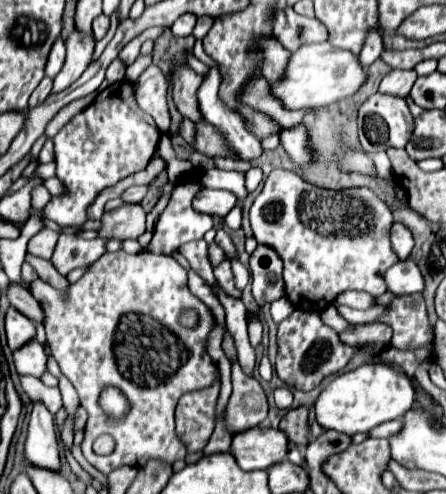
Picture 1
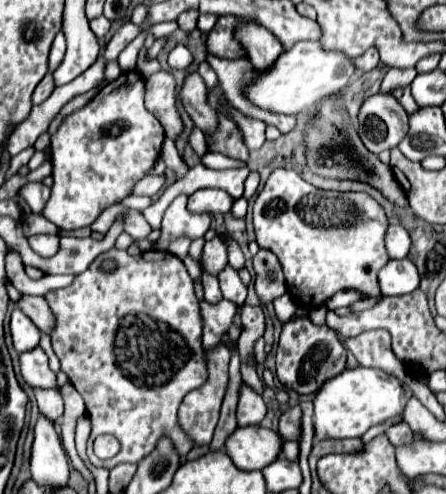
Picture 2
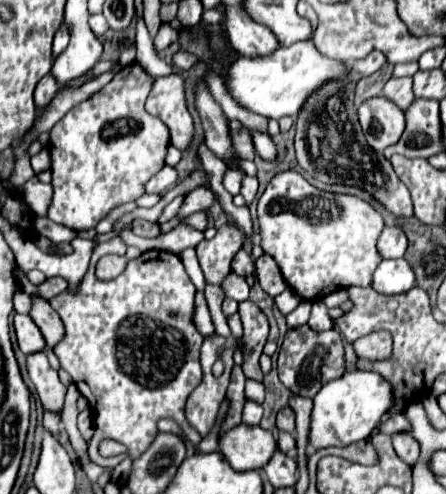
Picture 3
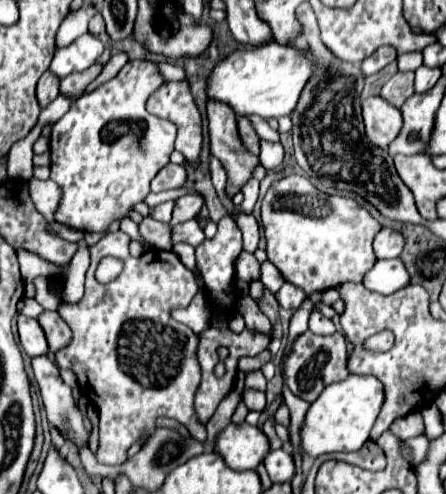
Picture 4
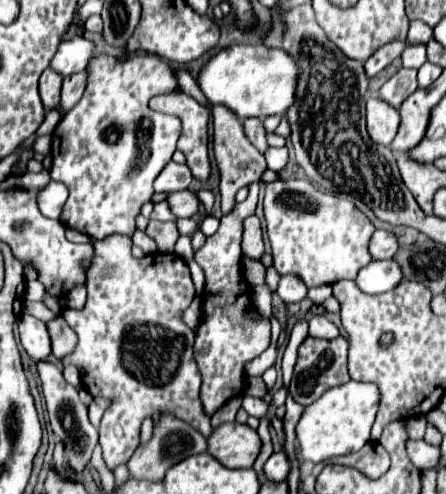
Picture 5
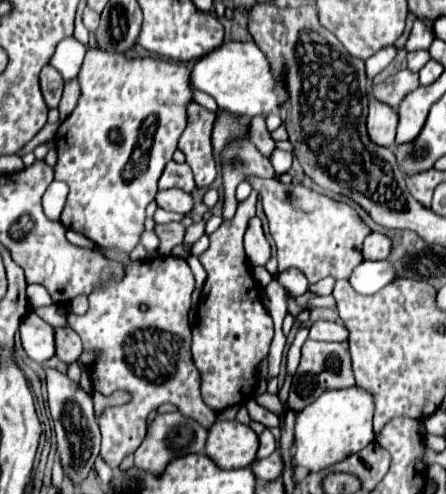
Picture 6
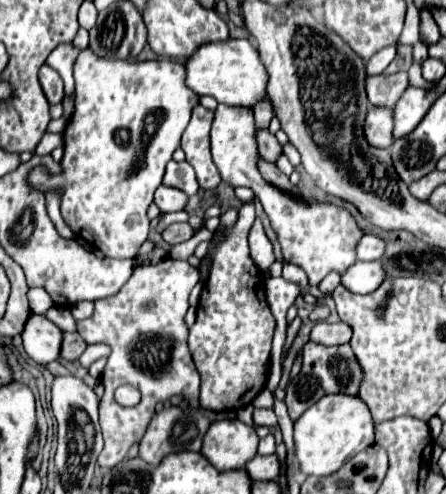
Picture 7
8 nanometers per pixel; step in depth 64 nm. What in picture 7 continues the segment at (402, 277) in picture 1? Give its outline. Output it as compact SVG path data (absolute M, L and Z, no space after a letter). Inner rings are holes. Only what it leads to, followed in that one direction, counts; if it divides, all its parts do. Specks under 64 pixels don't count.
M356 262L342 276L342 284L356 294L372 294L386 280L382 262Z

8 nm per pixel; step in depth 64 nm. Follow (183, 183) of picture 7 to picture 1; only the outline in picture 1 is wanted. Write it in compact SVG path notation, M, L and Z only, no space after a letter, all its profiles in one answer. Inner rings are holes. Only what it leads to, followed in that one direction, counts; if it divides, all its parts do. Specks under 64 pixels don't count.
M130 186L128 190L122 192L120 198L128 204L138 204L146 196L146 192L148 192L148 186Z

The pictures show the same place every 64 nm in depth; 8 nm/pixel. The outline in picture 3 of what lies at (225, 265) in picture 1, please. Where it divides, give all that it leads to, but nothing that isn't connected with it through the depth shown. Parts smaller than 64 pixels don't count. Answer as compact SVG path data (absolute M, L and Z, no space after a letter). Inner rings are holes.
M230 272L224 282L222 282L222 290L224 290L224 296L226 298L232 298L236 302L244 302L248 300L248 290L250 286L246 284L246 280L234 272Z

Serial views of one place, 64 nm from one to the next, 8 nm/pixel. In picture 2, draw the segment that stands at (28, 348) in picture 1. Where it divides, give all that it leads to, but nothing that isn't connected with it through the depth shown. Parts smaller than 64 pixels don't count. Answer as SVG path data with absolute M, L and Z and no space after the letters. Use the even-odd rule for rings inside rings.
M40 346L20 354L20 372L22 378L32 386L40 386L40 388L56 386L56 374L48 368L48 356Z

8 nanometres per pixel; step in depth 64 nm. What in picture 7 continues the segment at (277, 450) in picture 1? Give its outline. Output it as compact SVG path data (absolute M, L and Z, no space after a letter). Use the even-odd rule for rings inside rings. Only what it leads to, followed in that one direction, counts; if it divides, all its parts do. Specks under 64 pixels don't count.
M238 418L214 420L204 436L202 454L216 470L244 468L258 450L258 434Z

